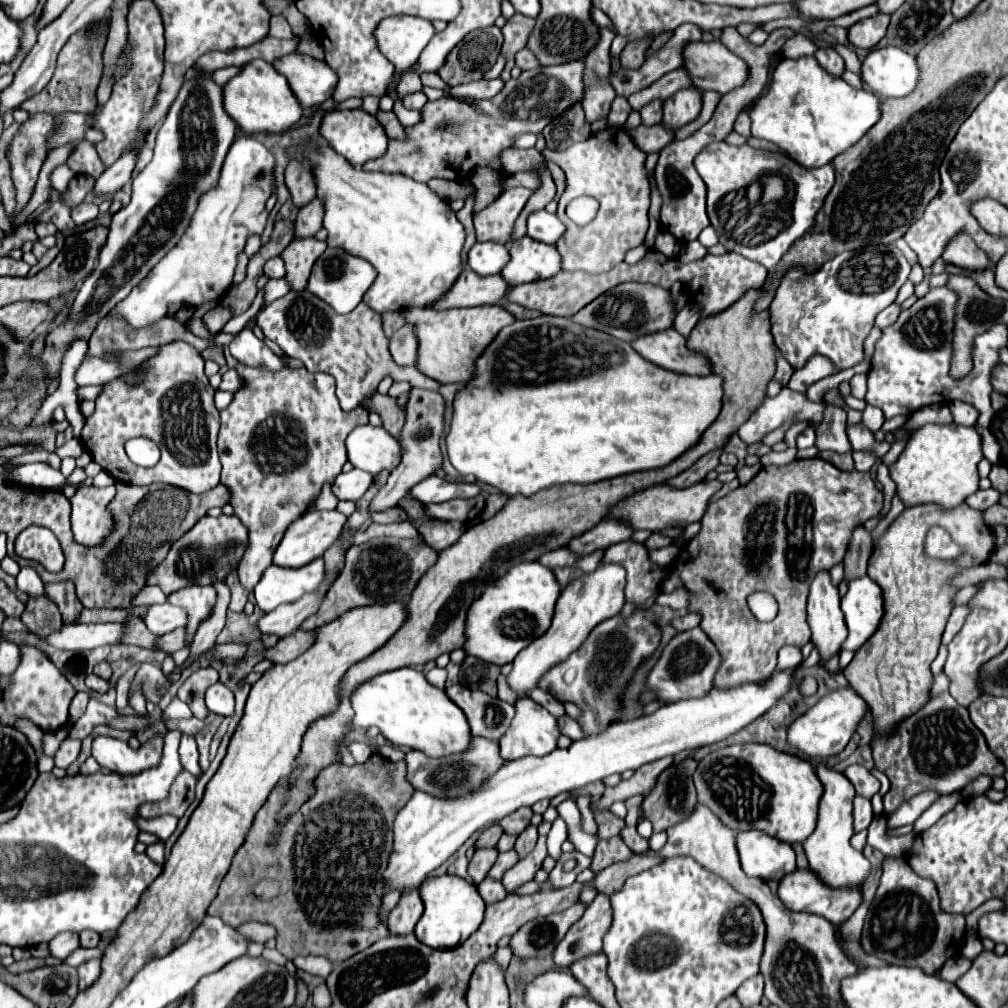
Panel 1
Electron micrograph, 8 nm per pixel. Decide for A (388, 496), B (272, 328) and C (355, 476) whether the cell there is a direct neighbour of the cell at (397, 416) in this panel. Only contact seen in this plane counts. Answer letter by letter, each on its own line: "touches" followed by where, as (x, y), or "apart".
A: touches (404, 424)
B: touches (370, 398)
C: apart

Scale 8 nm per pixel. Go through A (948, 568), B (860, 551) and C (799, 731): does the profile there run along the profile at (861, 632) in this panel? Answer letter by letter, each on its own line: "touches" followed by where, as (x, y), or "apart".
A: touches (882, 609)
B: touches (857, 577)
C: apart

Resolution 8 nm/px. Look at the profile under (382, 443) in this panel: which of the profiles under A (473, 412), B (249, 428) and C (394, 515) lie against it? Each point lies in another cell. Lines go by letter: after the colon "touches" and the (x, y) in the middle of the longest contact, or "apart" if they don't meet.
A: apart
B: touches (347, 437)
C: apart

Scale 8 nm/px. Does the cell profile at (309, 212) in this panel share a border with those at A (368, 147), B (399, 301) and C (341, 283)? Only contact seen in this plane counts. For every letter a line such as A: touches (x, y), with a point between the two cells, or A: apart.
A: apart
B: touches (323, 208)
C: apart

